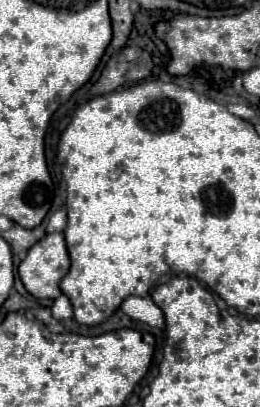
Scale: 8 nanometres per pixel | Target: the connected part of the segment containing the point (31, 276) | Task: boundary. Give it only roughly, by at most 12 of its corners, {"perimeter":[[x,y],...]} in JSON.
{"perimeter":[[51,233],[19,265],[25,289],[57,299],[71,267],[63,233]]}

